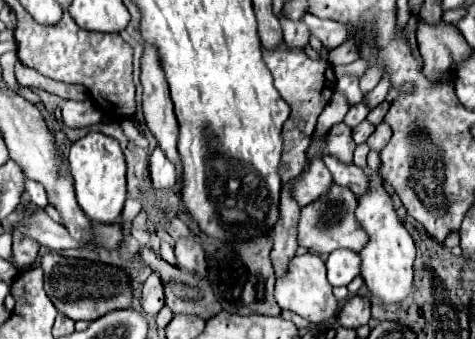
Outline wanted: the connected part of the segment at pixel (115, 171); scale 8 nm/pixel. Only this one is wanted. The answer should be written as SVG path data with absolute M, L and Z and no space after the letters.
M90 132L72 144L68 162L74 178L76 198L84 214L102 224L112 224L118 220L126 200L126 160L118 140L100 132Z

